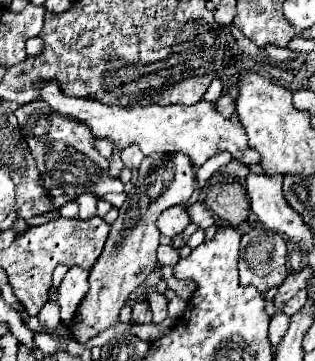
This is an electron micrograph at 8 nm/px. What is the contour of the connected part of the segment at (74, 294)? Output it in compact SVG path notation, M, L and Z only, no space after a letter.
M72 267L58 289L58 303L62 307L62 321L66 325L72 321L72 317L76 317L76 307L80 307L84 293L88 293L88 271Z

